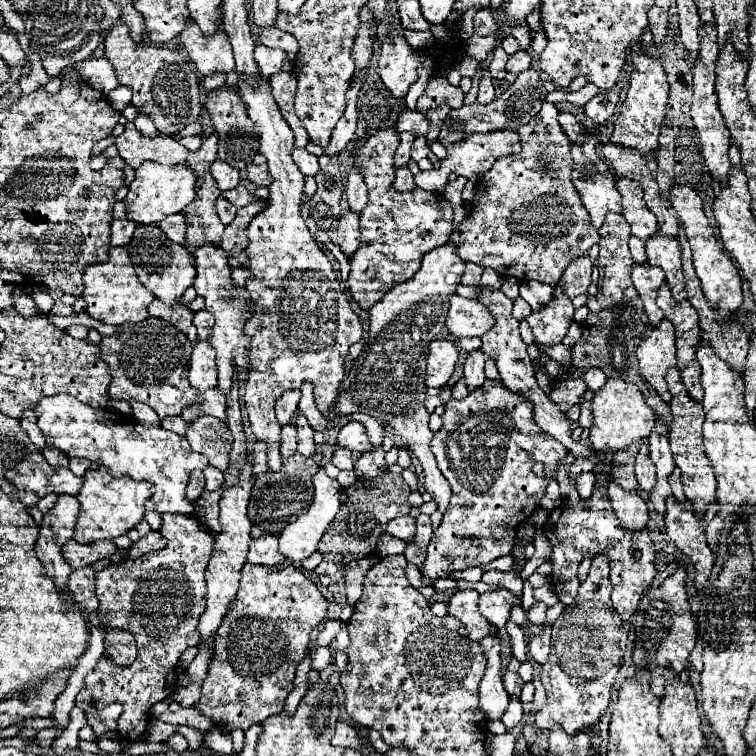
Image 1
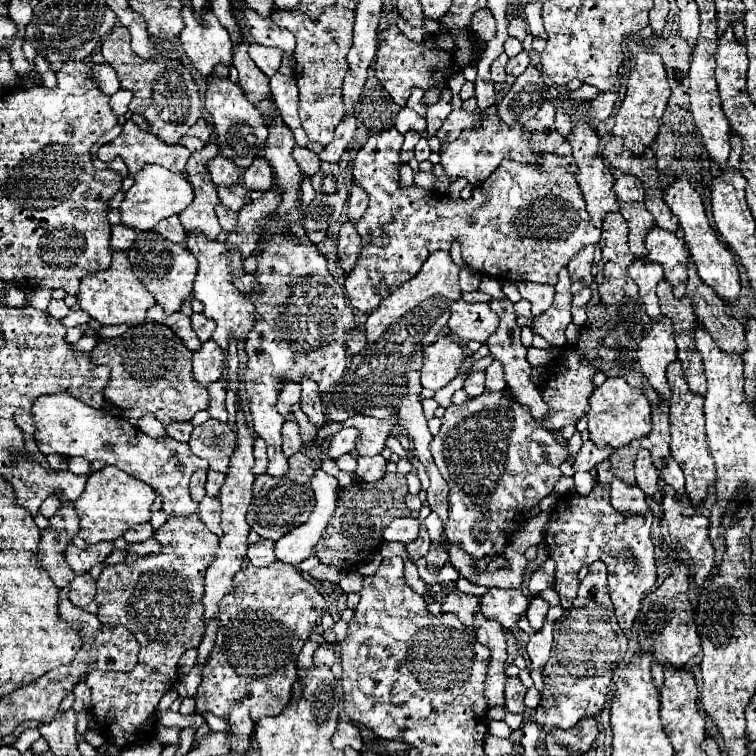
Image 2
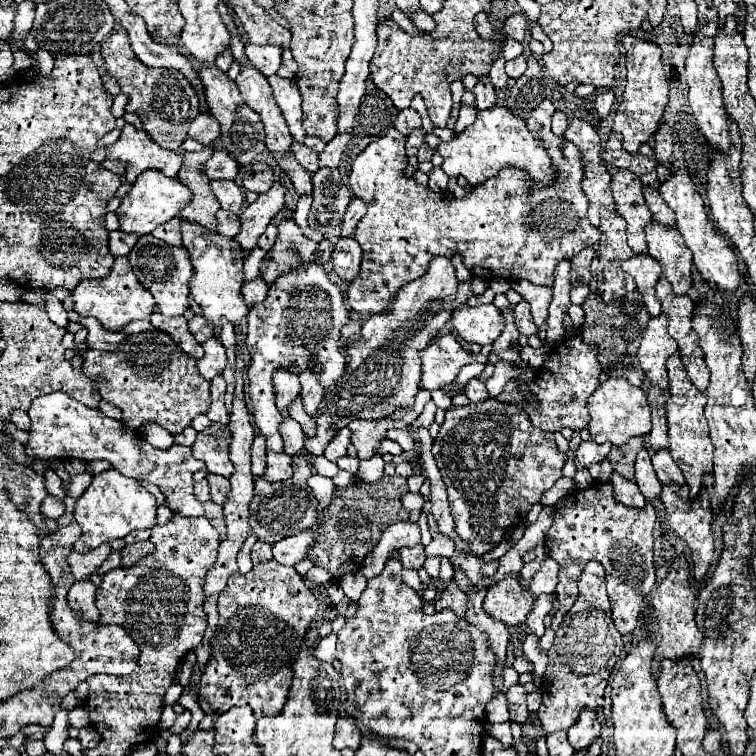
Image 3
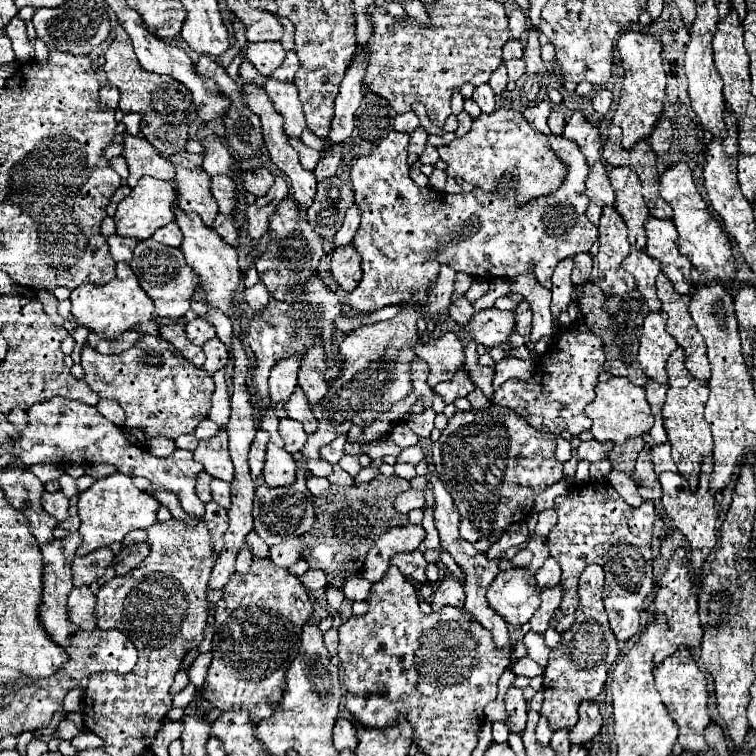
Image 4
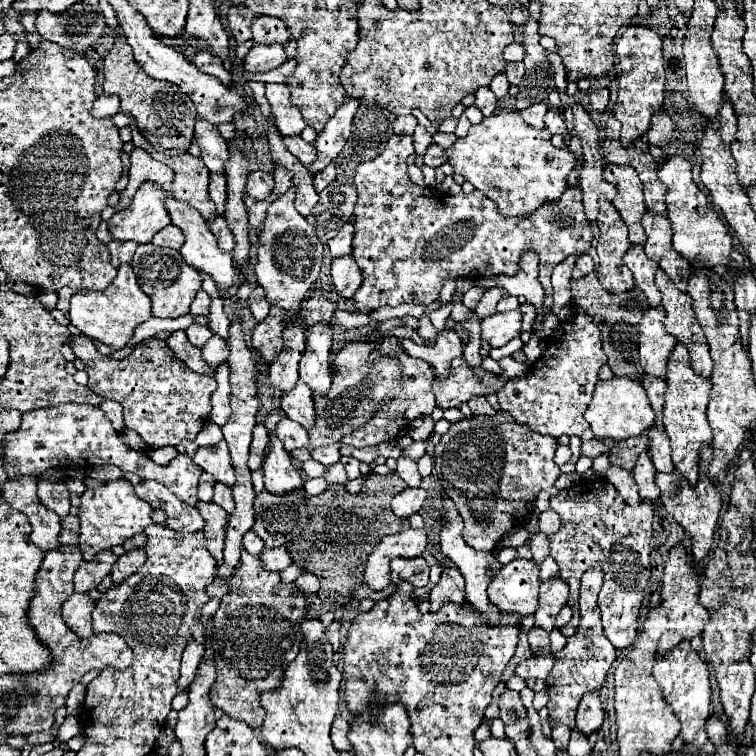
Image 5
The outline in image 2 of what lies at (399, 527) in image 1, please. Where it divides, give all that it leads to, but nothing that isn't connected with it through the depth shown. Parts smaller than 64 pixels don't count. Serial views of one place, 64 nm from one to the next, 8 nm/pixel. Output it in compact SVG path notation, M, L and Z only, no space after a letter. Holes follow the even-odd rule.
M398 518L392 520L392 524L384 530L382 540L384 542L402 542L402 544L410 544L418 538L420 532L420 524L414 518Z

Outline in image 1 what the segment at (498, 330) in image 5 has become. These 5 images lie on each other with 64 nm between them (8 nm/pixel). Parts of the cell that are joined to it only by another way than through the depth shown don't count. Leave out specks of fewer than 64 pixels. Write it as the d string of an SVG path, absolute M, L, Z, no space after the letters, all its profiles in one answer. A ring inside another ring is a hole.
M450 296L450 310L446 318L446 328L456 338L484 336L486 330L494 326L494 316L480 300L468 300L462 296Z

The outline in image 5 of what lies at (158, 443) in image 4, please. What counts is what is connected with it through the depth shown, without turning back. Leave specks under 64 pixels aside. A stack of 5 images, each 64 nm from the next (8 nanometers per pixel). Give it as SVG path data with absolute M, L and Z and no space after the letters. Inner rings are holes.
M168 446L168 448L162 448L162 450L150 450L148 456L150 456L150 460L154 460L156 464L166 466L166 464L170 464L172 458L178 456L178 452L176 452L176 448L170 448L170 446Z

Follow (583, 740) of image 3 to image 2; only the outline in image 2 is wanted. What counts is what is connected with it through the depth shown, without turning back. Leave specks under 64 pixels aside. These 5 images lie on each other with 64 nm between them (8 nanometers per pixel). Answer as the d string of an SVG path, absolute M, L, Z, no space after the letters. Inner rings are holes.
M582 718L574 728L554 730L552 734L568 746L570 755L586 754L598 736L598 722L596 718Z

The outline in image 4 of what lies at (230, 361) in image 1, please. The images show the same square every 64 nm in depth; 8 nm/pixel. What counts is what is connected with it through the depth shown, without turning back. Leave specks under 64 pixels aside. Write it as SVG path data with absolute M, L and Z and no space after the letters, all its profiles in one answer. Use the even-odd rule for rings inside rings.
M174 206L174 220L180 226L184 234L184 242L180 246L186 264L194 268L194 272L200 276L198 290L206 294L206 302L212 308L220 308L224 314L232 314L232 296L240 284L240 268L238 268L238 254L232 246L228 246L212 228L208 228L198 214L190 214Z

